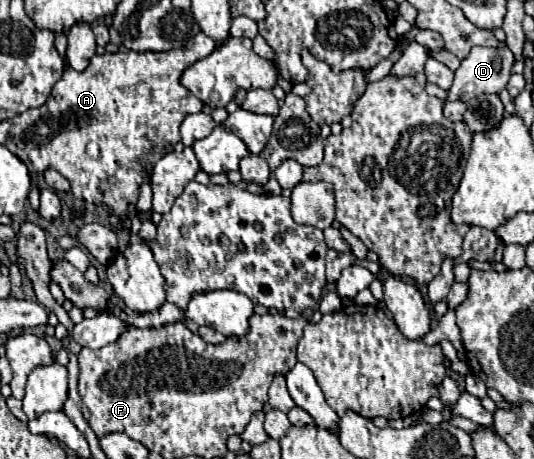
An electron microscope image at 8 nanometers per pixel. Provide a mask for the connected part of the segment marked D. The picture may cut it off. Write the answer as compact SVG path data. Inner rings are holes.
M475 46L455 72L453 86L447 100L467 102L485 92L497 94L509 82L513 54L509 48L481 48Z

